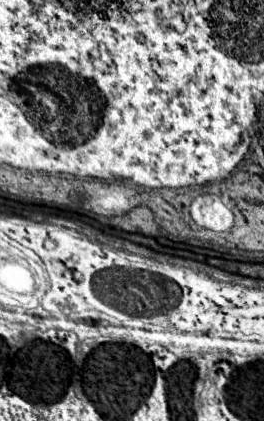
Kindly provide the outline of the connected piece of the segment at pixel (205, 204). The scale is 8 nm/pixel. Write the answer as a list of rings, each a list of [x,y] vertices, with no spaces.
[[[199,195],[191,203],[193,221],[211,231],[229,231],[233,227],[233,211],[217,195]]]

